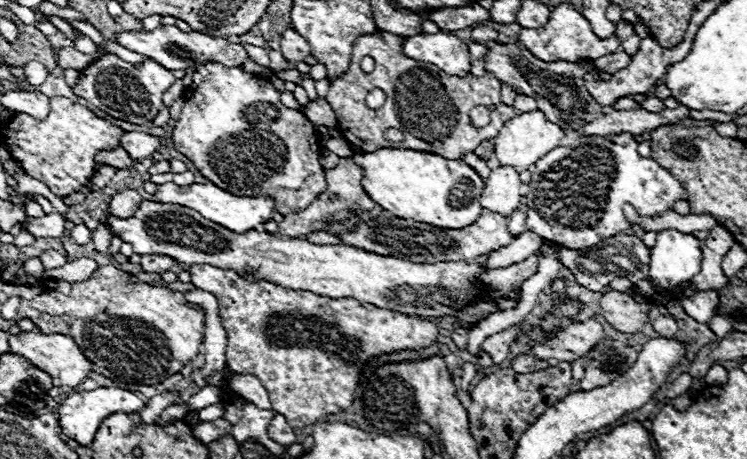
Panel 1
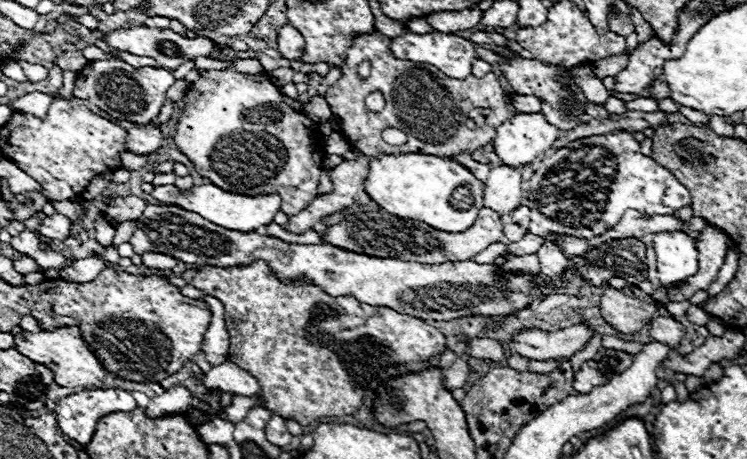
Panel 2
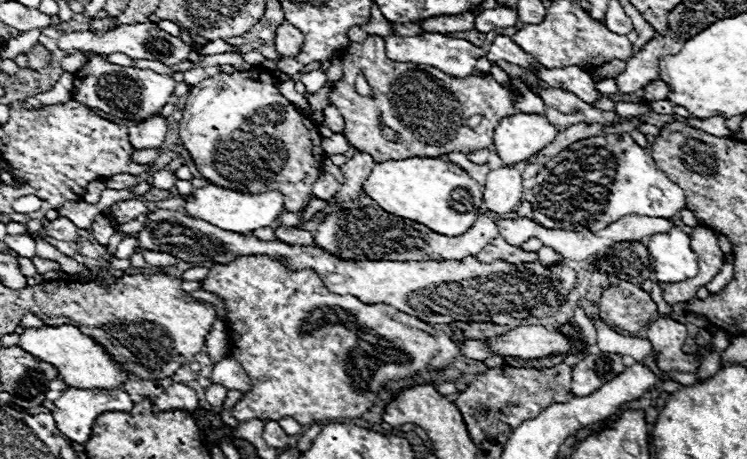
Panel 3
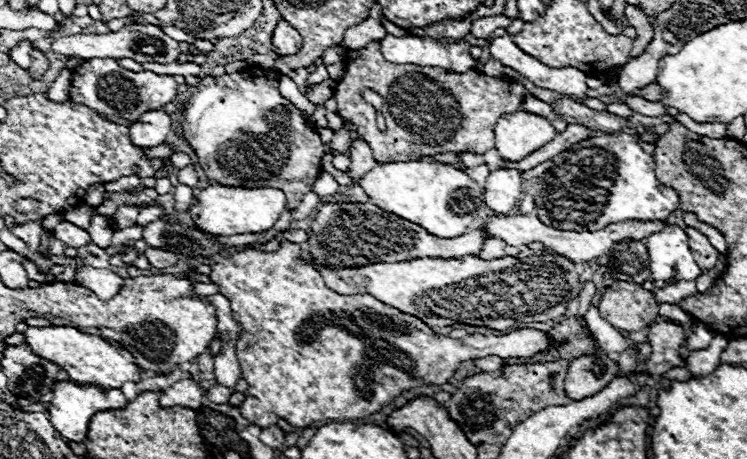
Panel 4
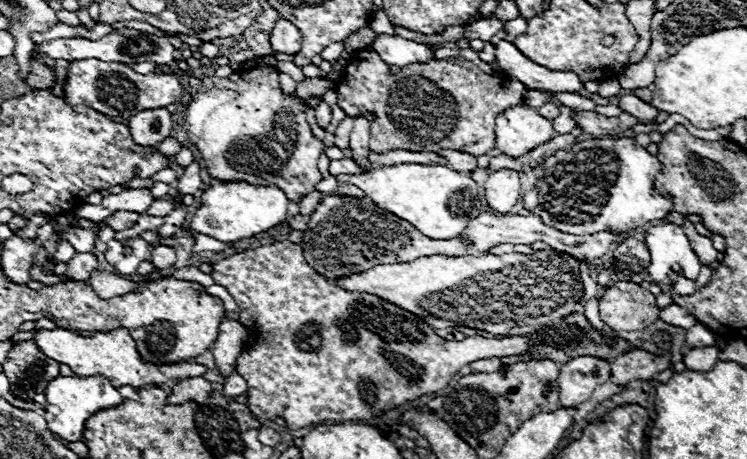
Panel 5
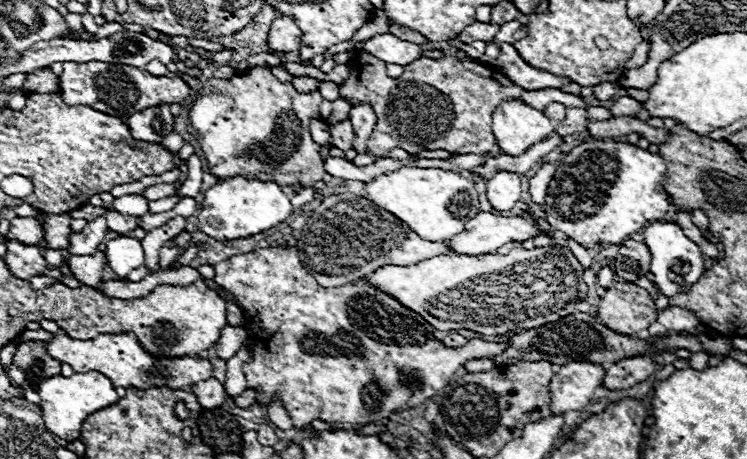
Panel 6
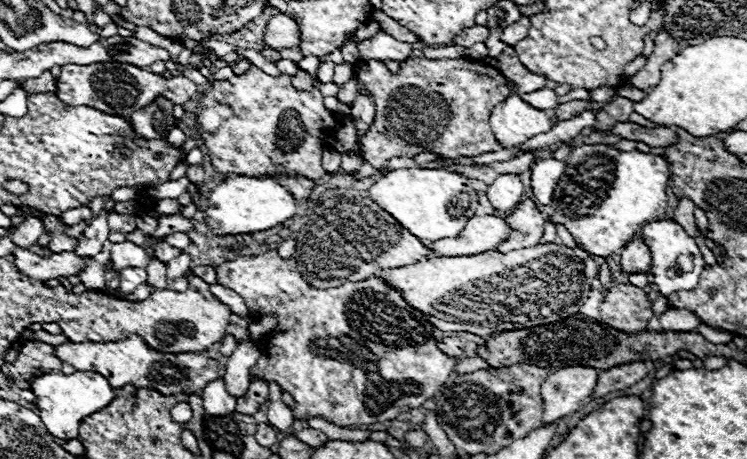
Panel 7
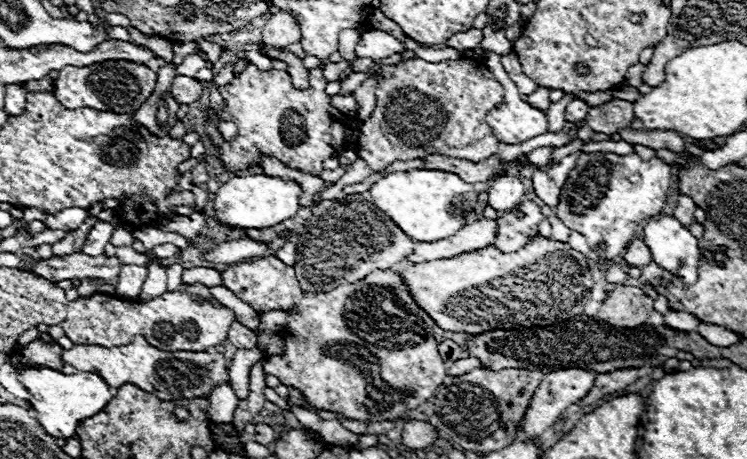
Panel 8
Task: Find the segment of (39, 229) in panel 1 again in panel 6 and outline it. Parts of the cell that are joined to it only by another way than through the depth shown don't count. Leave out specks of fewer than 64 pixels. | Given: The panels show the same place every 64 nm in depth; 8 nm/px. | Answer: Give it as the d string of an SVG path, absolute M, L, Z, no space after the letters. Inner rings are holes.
M98 218L98 220L92 220L88 228L84 228L82 232L72 232L68 236L70 240L70 252L72 254L94 254L98 252L98 244L102 242L104 234L108 232L108 226L106 226L106 218Z

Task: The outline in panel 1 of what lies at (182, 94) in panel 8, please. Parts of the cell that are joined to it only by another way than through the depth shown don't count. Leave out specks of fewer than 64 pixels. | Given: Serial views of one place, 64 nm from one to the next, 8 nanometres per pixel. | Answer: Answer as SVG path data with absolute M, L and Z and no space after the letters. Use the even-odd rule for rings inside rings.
M104 54L98 60L94 60L90 68L84 68L80 72L78 82L74 84L74 94L118 120L144 124L154 120L156 114L160 114L160 110L164 108L162 94L174 84L174 80L176 78L170 70L162 68L158 62L150 58L146 58L142 64L130 64L118 58L116 54Z

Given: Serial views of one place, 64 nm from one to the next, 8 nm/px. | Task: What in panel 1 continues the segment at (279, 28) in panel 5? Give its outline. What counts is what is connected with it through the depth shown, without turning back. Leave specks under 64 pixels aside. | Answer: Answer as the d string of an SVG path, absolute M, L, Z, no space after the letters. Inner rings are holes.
M288 28L286 32L282 32L282 42L280 42L280 52L282 52L282 56L288 60L288 62L292 62L292 64L296 64L296 62L304 62L308 56L312 56L310 54L310 44L298 34L298 32L294 32L292 28Z

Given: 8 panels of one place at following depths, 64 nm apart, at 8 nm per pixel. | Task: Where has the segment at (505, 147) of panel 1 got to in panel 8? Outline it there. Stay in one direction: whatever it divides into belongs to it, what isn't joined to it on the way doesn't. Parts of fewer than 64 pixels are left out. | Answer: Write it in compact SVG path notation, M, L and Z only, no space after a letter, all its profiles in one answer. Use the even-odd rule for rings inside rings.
M484 54L484 64L486 68L490 68L490 72L494 74L494 78L498 80L504 88L504 100L502 104L498 104L488 116L486 116L486 122L488 126L492 128L494 136L504 142L504 144L520 144L520 142L526 142L538 134L546 134L548 132L548 120L546 120L546 112L538 110L538 108L532 108L530 104L526 104L520 94L518 94L518 88L512 84L512 80L508 78L502 64L500 64L500 58L494 56L494 54Z

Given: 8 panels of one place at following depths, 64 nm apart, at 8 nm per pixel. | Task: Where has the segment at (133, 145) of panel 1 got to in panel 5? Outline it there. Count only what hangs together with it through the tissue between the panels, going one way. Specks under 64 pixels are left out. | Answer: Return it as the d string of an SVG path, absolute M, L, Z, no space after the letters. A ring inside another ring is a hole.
M154 108L150 112L138 112L130 118L130 134L136 144L156 146L170 136L172 114L166 108Z

